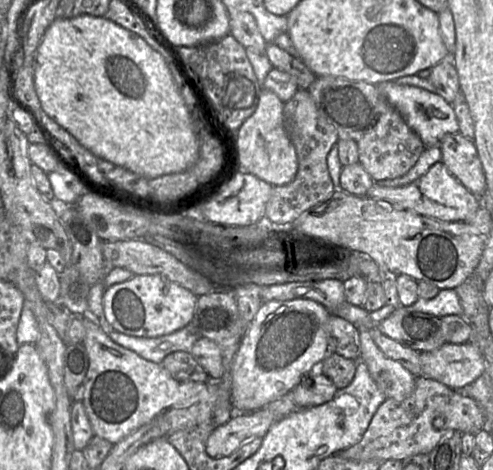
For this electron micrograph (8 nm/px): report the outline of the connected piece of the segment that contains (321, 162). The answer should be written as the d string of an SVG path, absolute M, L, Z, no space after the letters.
M299 89L285 103L284 120L286 131L296 150L298 171L291 183L272 186L266 204L265 222L278 226L279 232L289 230L303 212L315 208L333 196L335 189L328 171L327 156L339 141L336 129L319 113L306 89Z

